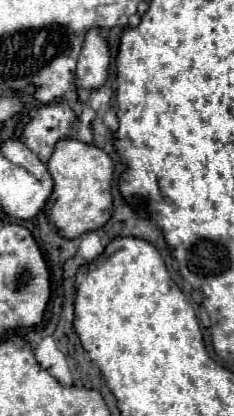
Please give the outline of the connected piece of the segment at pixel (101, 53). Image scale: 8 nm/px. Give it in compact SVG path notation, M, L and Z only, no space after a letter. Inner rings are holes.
M92 27L86 33L84 47L80 51L76 71L74 71L74 87L94 91L106 83L110 67L110 47L108 39L102 35L100 27Z

